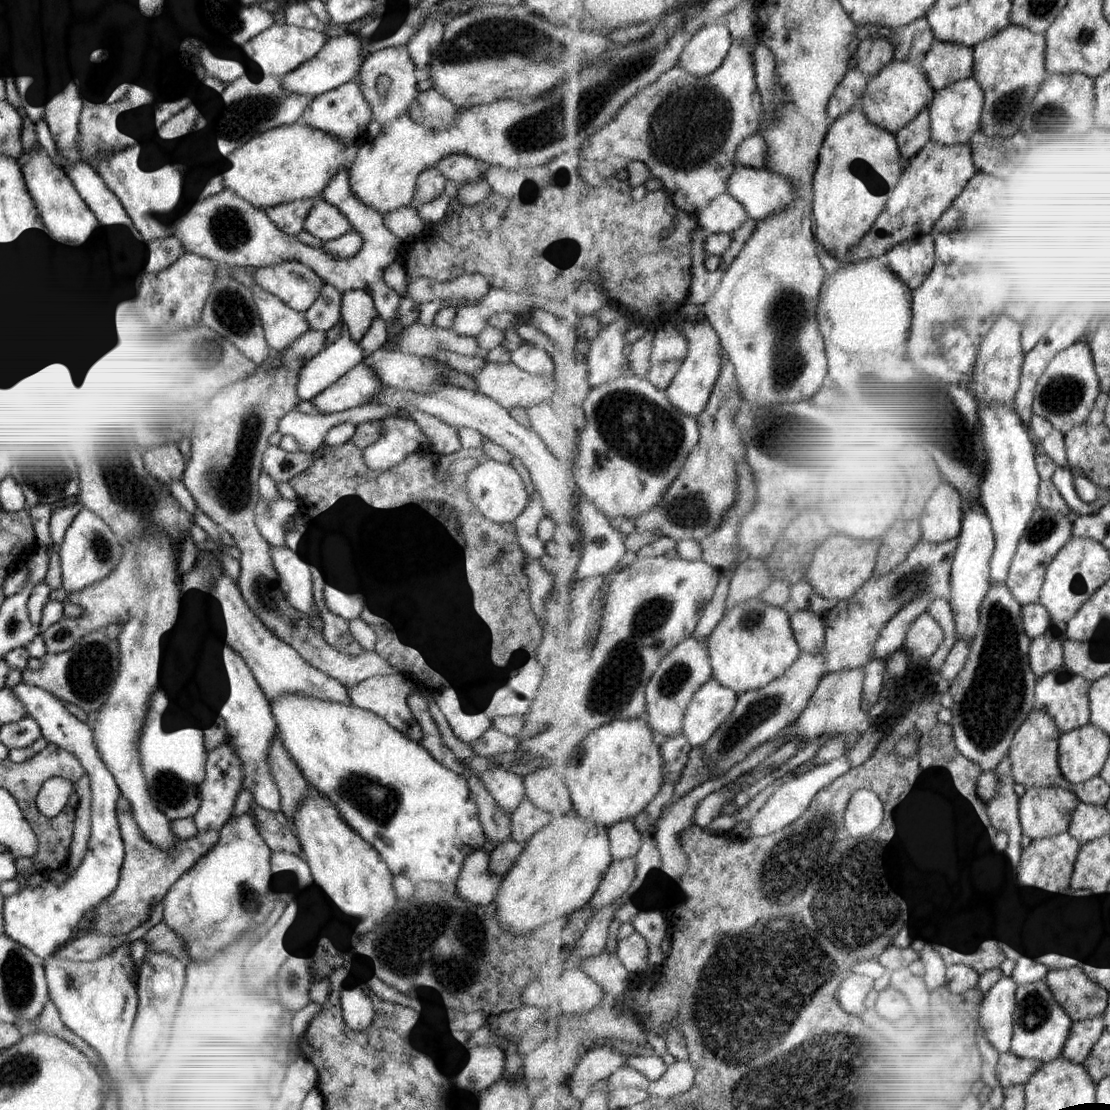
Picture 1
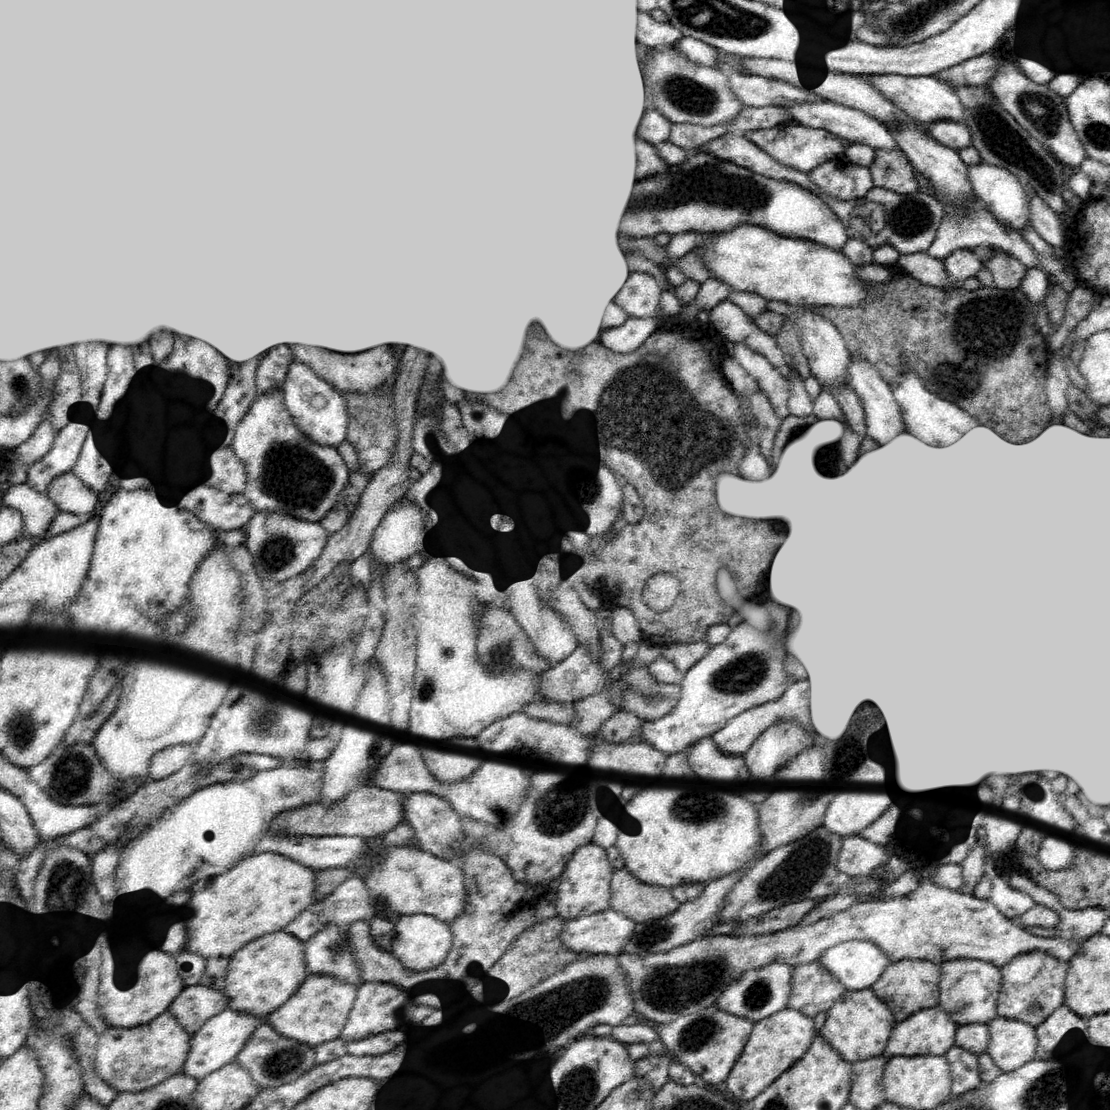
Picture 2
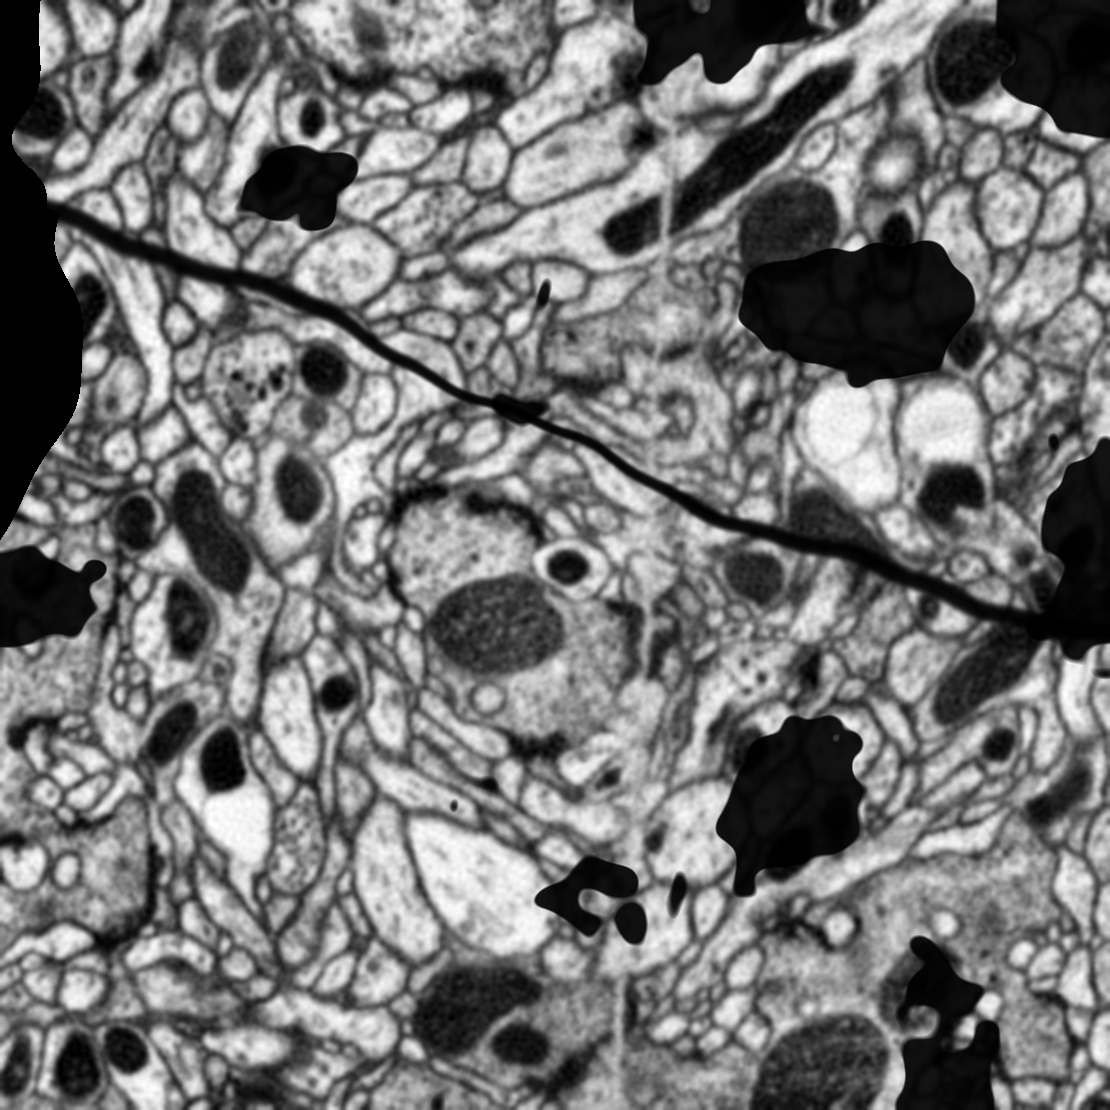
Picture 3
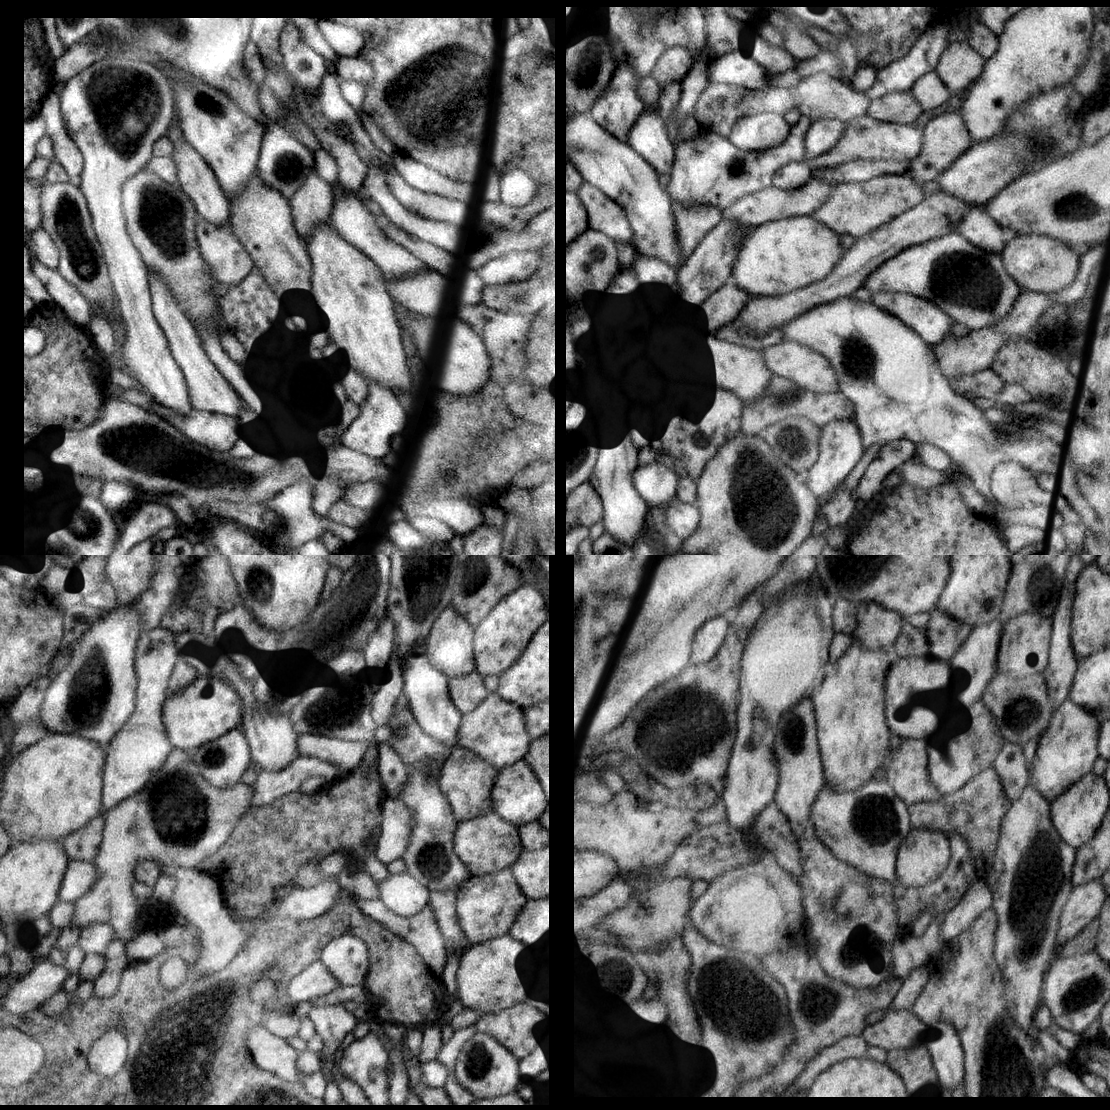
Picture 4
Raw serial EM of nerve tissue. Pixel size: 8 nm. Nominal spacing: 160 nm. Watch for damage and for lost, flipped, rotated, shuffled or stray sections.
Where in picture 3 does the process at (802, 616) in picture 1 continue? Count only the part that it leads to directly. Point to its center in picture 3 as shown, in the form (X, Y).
(881, 783)

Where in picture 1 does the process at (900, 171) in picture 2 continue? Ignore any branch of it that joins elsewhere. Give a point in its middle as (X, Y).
(147, 872)

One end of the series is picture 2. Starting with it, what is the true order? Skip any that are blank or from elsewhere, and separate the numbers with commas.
2, 4, 3, 1

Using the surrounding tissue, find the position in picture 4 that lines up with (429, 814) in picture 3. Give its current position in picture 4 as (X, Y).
(400, 282)

